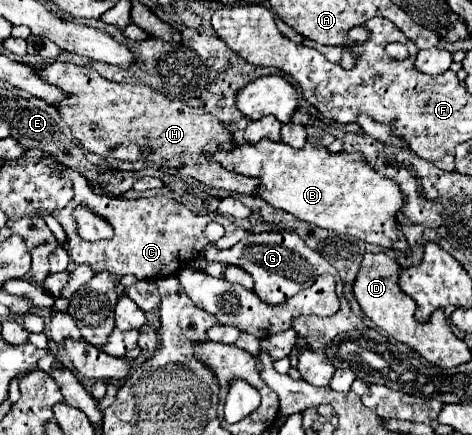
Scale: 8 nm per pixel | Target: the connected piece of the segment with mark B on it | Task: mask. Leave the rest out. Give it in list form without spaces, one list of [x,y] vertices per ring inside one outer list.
[[[264,140],[236,146],[236,150],[230,152],[220,150],[220,154],[214,154],[210,160],[216,160],[226,170],[260,178],[260,198],[308,224],[352,234],[382,248],[394,248],[404,254],[410,252],[404,234],[398,230],[398,212],[404,204],[398,184],[378,174],[358,152],[332,154],[322,144],[306,144],[296,150],[284,142]]]

